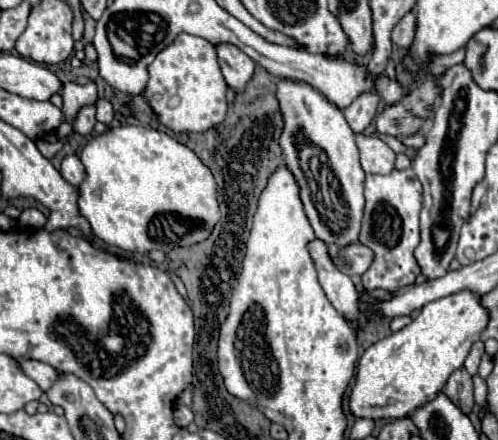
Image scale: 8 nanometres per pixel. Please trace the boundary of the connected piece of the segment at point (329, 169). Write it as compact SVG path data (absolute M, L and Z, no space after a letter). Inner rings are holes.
M295 80L279 82L277 100L285 118L285 128L281 134L283 162L299 182L305 214L315 230L315 236L327 246L335 244L337 248L359 242L365 204L365 172L359 164L355 134L349 128L343 112L313 86ZM301 152L307 152L309 158L301 156Z

